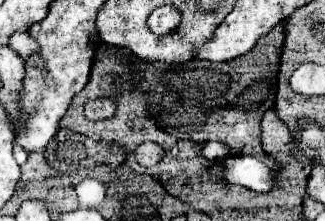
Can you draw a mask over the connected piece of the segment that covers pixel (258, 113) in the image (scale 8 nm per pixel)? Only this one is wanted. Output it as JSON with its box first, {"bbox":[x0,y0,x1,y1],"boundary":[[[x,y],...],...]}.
{"bbox":[136,22,286,166],"boundary":[[[286,22],[276,24],[248,54],[228,62],[206,62],[196,58],[192,62],[174,66],[162,62],[140,62],[142,72],[138,64],[136,88],[146,96],[146,110],[150,118],[154,118],[156,124],[170,136],[194,142],[218,140],[228,144],[234,156],[258,154],[258,158],[268,160],[268,166],[276,166],[276,162],[262,150],[260,122],[276,100],[284,26]]]}

